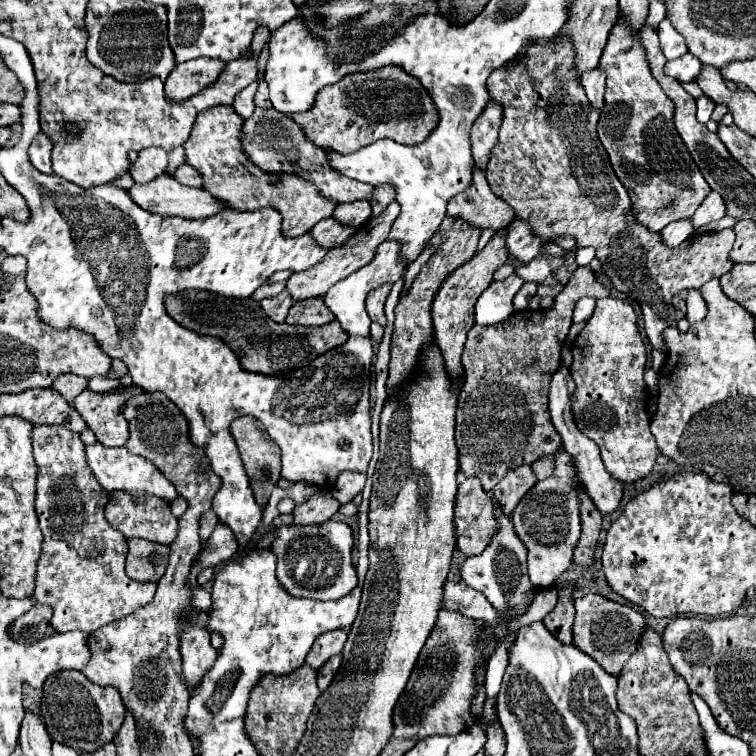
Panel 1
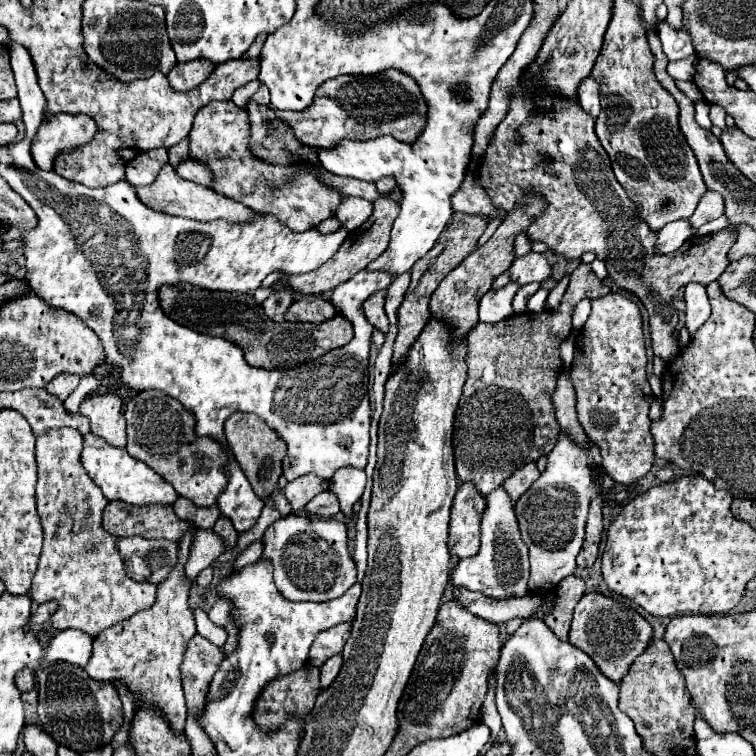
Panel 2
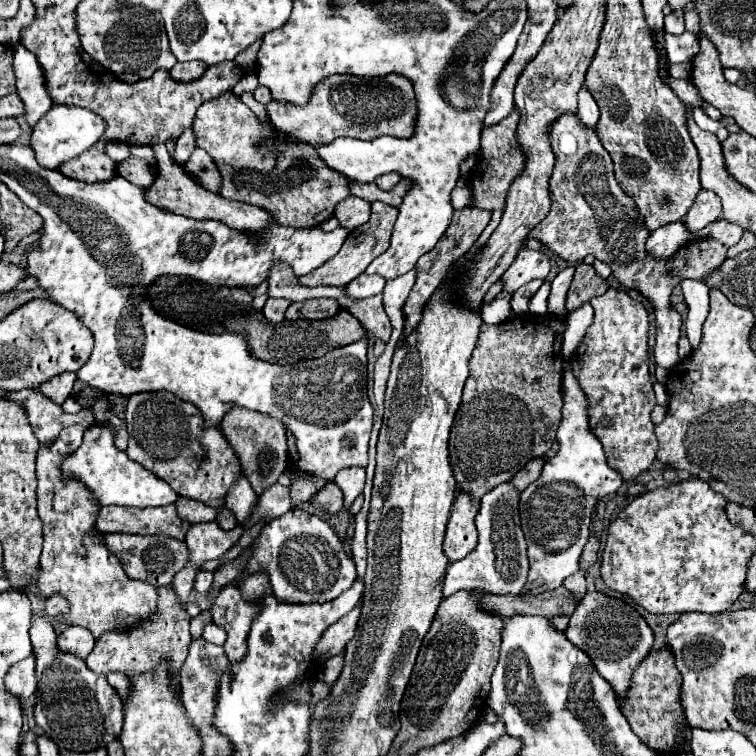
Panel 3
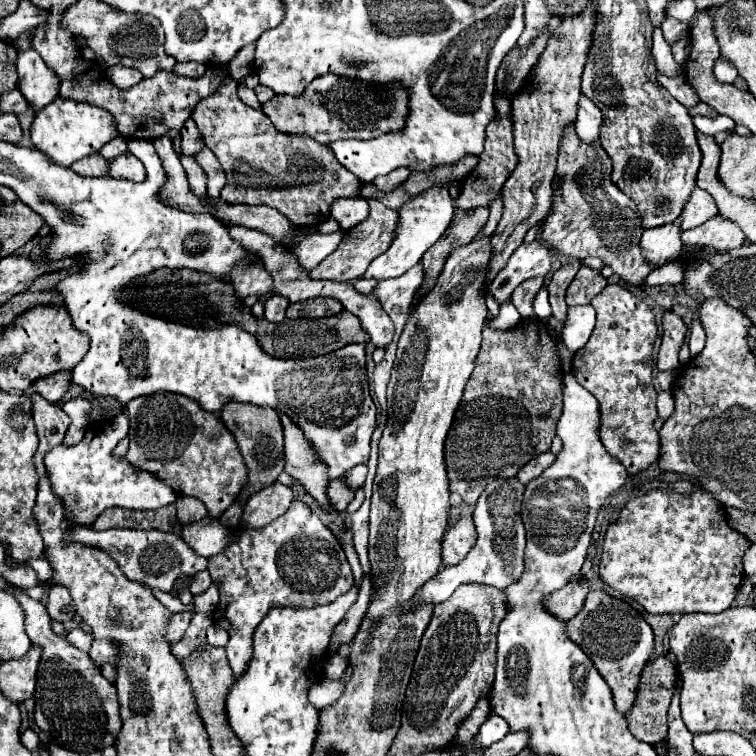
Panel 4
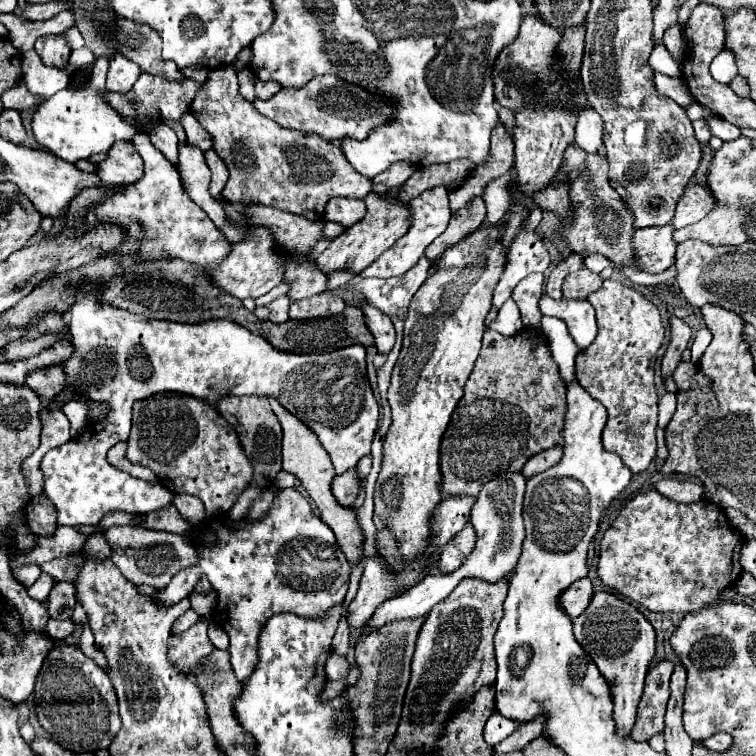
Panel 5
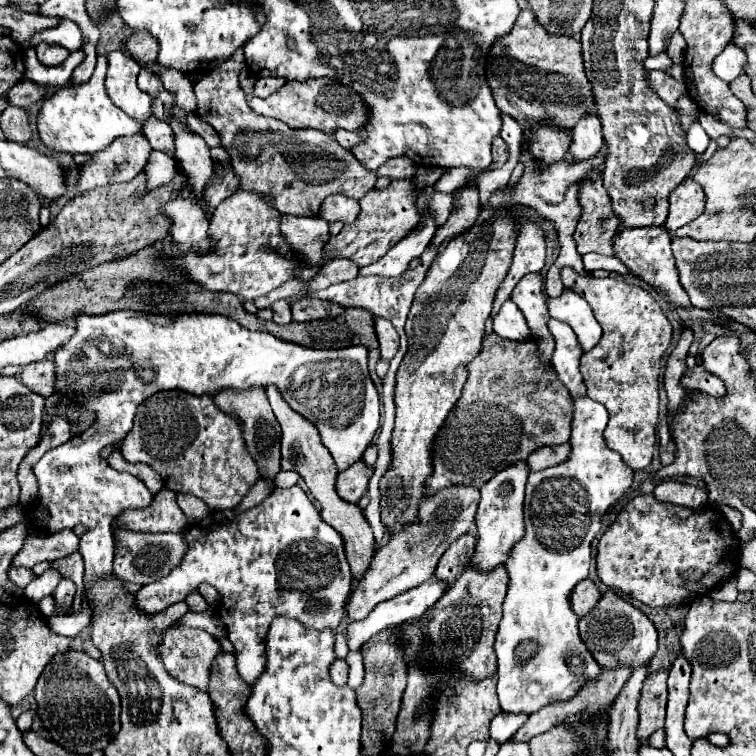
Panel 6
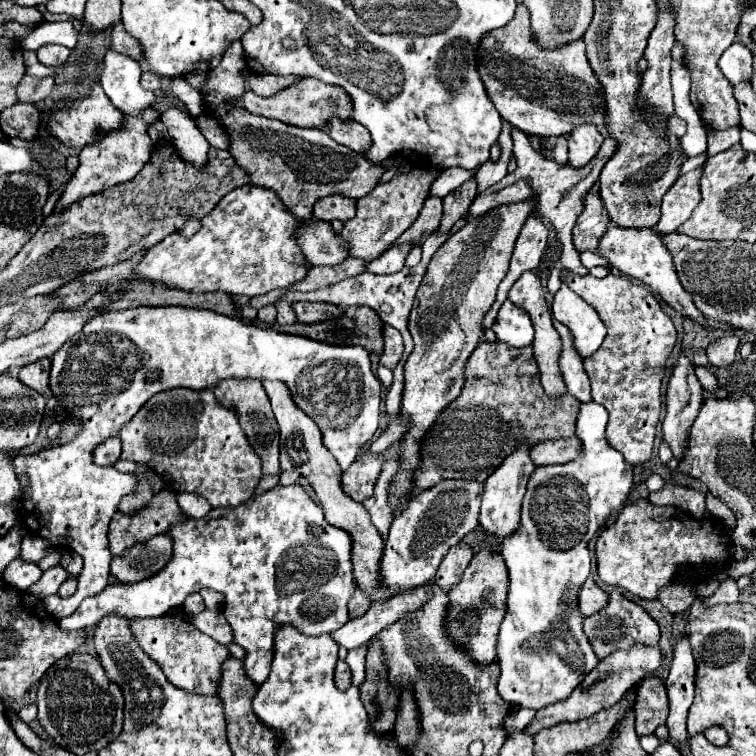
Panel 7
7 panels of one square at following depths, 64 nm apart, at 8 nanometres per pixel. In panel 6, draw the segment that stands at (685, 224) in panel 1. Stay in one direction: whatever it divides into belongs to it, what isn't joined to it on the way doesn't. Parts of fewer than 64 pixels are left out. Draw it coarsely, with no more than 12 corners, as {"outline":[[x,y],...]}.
{"outline":[[662,226],[620,228],[614,256],[668,300],[692,310]]}

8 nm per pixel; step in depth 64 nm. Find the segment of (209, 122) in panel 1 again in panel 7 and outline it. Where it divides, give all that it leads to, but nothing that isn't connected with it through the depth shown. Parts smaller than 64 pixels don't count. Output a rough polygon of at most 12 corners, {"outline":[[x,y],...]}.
{"outline":[[238,40],[202,88],[250,182],[296,218],[330,194],[362,198],[384,174],[320,128],[228,106],[242,96]]}

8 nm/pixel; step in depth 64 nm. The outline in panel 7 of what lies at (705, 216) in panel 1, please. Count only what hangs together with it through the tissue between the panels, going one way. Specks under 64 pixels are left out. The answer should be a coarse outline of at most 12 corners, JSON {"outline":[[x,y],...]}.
{"outline":[[704,166],[682,174],[662,198],[658,234],[674,232],[700,202]]}

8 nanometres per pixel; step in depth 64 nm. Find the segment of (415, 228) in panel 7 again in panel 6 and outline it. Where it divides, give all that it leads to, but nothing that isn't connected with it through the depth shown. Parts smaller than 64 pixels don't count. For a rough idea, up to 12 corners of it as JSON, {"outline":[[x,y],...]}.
{"outline":[[434,192],[428,216],[444,224],[450,216],[452,194]]}

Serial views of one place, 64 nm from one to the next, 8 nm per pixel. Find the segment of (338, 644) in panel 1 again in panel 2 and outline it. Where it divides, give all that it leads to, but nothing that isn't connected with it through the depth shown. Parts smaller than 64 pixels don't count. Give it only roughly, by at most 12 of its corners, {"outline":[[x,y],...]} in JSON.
{"outline":[[352,620],[320,632],[310,648],[310,662],[322,666],[340,654],[352,632]]}

